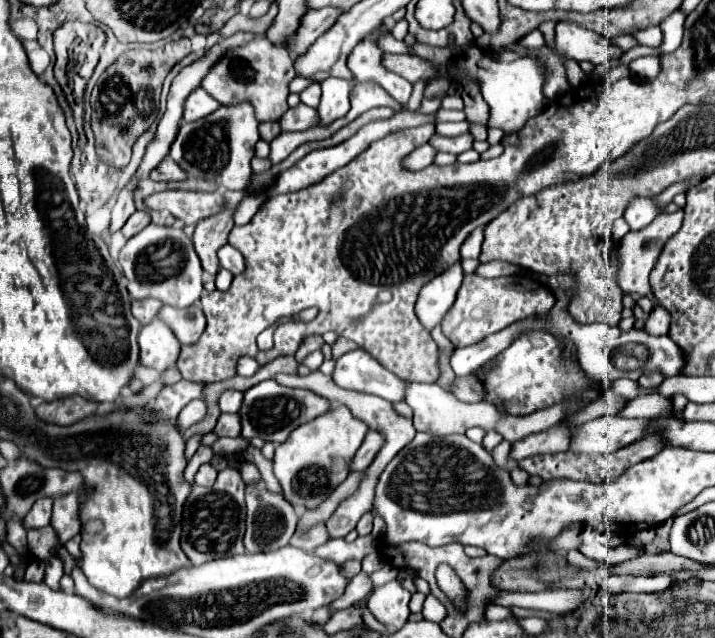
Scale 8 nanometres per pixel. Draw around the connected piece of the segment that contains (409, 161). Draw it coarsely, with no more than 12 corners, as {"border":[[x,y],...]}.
{"border":[[429,143],[403,159],[407,171],[419,171],[433,163],[435,151]]}

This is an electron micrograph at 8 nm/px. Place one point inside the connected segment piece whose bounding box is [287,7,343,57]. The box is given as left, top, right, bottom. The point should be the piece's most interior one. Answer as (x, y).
(316, 23)

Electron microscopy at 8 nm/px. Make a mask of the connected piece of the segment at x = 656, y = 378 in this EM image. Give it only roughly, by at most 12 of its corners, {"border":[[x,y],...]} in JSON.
{"border":[[657,371],[641,375],[641,389],[657,387],[663,377]]}

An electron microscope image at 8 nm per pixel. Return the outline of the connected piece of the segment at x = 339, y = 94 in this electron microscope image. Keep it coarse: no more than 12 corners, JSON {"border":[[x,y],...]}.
{"border":[[325,79],[321,125],[347,115],[353,83]]}

